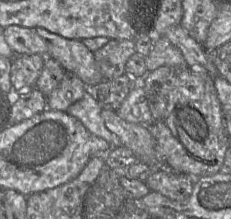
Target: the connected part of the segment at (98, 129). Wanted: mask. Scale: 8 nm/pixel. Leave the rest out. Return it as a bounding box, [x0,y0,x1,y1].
[67,89,120,147]

